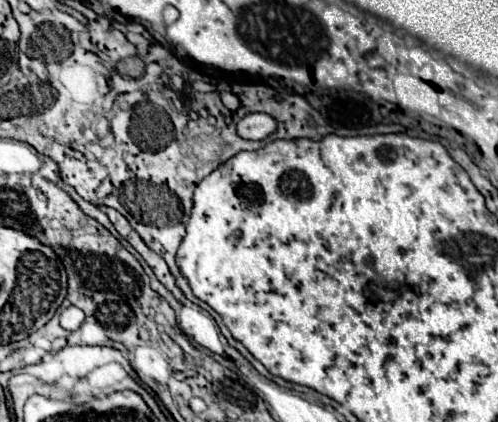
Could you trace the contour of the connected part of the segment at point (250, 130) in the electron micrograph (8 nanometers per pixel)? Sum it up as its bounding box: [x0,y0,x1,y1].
[237,113,277,139]

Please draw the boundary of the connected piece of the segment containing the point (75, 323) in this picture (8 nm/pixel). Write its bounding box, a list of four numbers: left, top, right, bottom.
[61,307,85,331]

